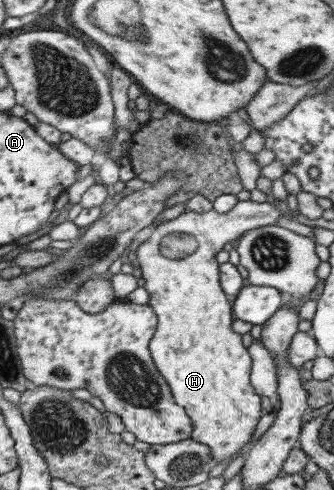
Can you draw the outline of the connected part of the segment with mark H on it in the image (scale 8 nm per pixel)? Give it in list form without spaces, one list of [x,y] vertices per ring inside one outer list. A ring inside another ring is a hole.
[[[244,200],[226,213],[216,213],[213,209],[206,213],[180,213],[174,219],[163,221],[150,233],[149,237],[136,248],[136,262],[140,276],[144,279],[144,288],[149,294],[147,305],[154,311],[157,319],[156,330],[149,342],[149,354],[158,374],[168,385],[174,403],[181,406],[191,420],[192,430],[189,438],[204,444],[210,450],[212,464],[231,461],[240,450],[249,444],[254,426],[262,415],[260,398],[254,394],[249,384],[250,358],[247,349],[241,344],[240,334],[231,330],[233,314],[231,303],[219,285],[219,264],[215,261],[217,252],[226,242],[240,238],[249,230],[270,226],[280,216],[285,216],[278,208],[268,202],[256,203]],[[170,232],[184,232],[196,240],[196,249],[184,258],[166,258],[158,251],[160,240]]]

